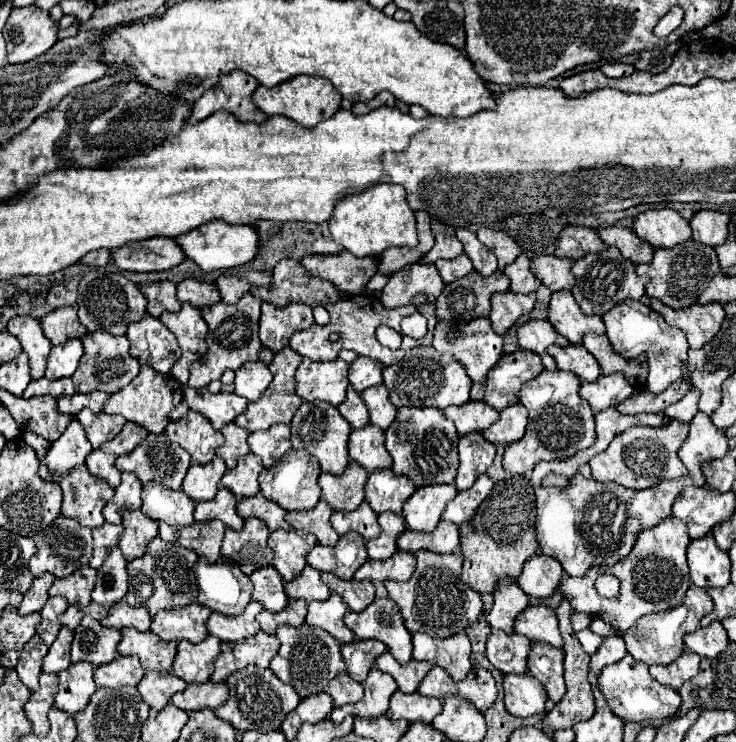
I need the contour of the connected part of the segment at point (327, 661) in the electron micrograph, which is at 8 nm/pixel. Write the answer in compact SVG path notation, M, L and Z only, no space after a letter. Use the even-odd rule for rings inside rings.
M302 624L298 628L296 626L280 626L276 630L276 636L280 640L280 650L272 658L270 670L282 682L292 684L300 698L320 694L330 684L332 678L346 672L342 656L340 656L340 642L334 636L330 636L328 632L324 632L322 628L308 626L308 624Z

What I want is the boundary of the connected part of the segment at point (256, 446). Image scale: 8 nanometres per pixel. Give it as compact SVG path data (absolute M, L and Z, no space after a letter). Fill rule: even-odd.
M278 424L264 432L252 432L248 444L250 450L262 458L262 464L270 468L274 466L274 462L278 462L278 458L282 458L282 454L286 454L292 448L290 426Z

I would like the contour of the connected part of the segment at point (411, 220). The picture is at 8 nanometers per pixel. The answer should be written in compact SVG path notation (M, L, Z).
M376 184L360 194L338 200L330 218L330 232L334 242L354 256L378 258L392 246L414 246L416 218L406 202L406 190L398 184Z

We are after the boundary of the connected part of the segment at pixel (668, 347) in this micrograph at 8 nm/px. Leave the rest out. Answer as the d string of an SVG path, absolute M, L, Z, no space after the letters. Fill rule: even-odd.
M626 300L626 302L620 302L618 306L614 306L612 310L608 310L602 316L602 320L606 324L606 336L610 338L612 348L620 356L636 358L636 356L644 354L648 358L648 366L650 366L652 374L648 376L646 386L650 392L654 392L654 394L662 392L680 378L680 364L686 360L686 352L688 352L686 336L682 334L682 330L668 326L664 322L664 318L658 312L654 312L650 306L646 306L640 300Z

